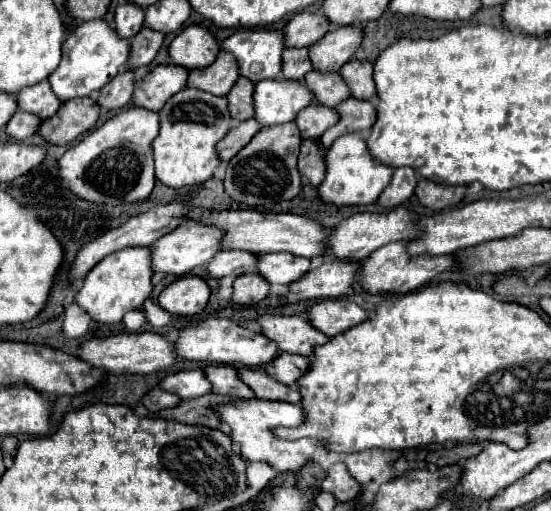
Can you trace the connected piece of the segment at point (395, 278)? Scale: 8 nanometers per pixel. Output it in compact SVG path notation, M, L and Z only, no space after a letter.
M396 241L396 243L388 243L384 247L380 247L362 263L364 263L364 269L362 269L360 281L356 283L356 289L364 289L368 293L380 293L380 295L386 295L386 293L388 295L400 295L402 291L410 293L410 291L416 291L418 287L424 287L438 273L450 271L456 263L456 257L454 255L434 257L428 253L412 255L412 253L408 253L408 241Z

